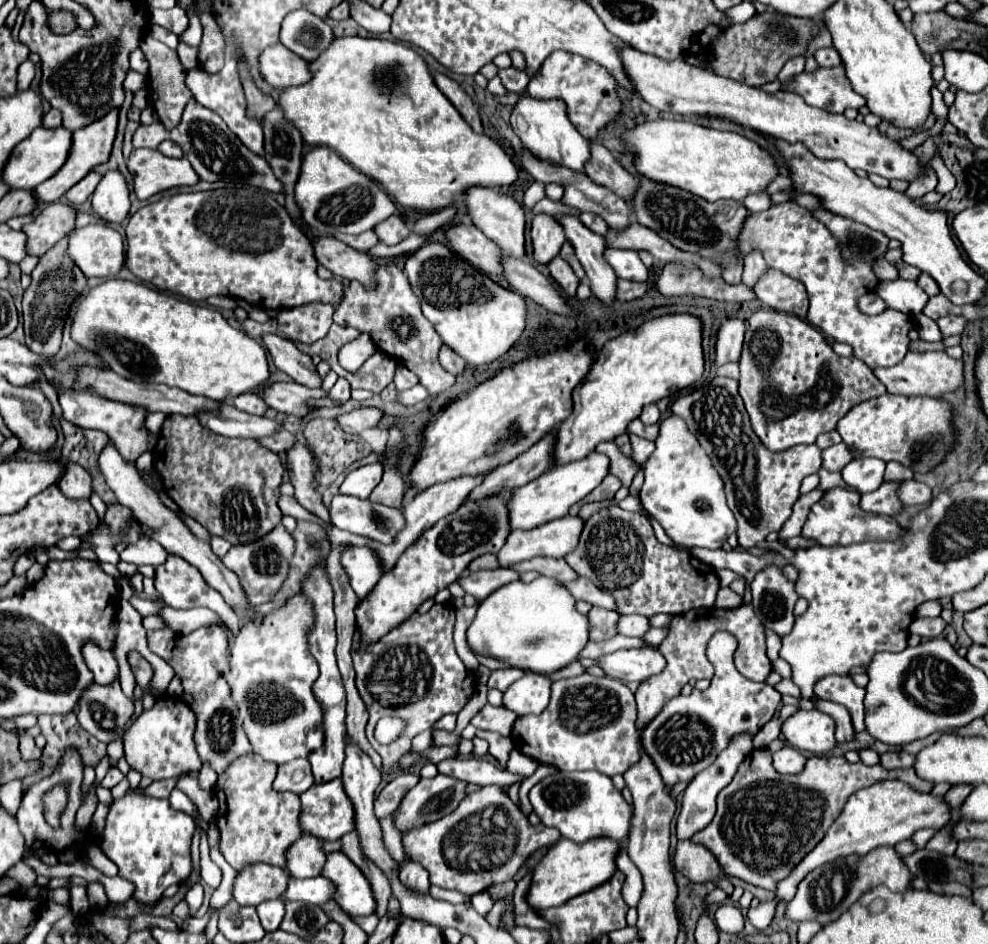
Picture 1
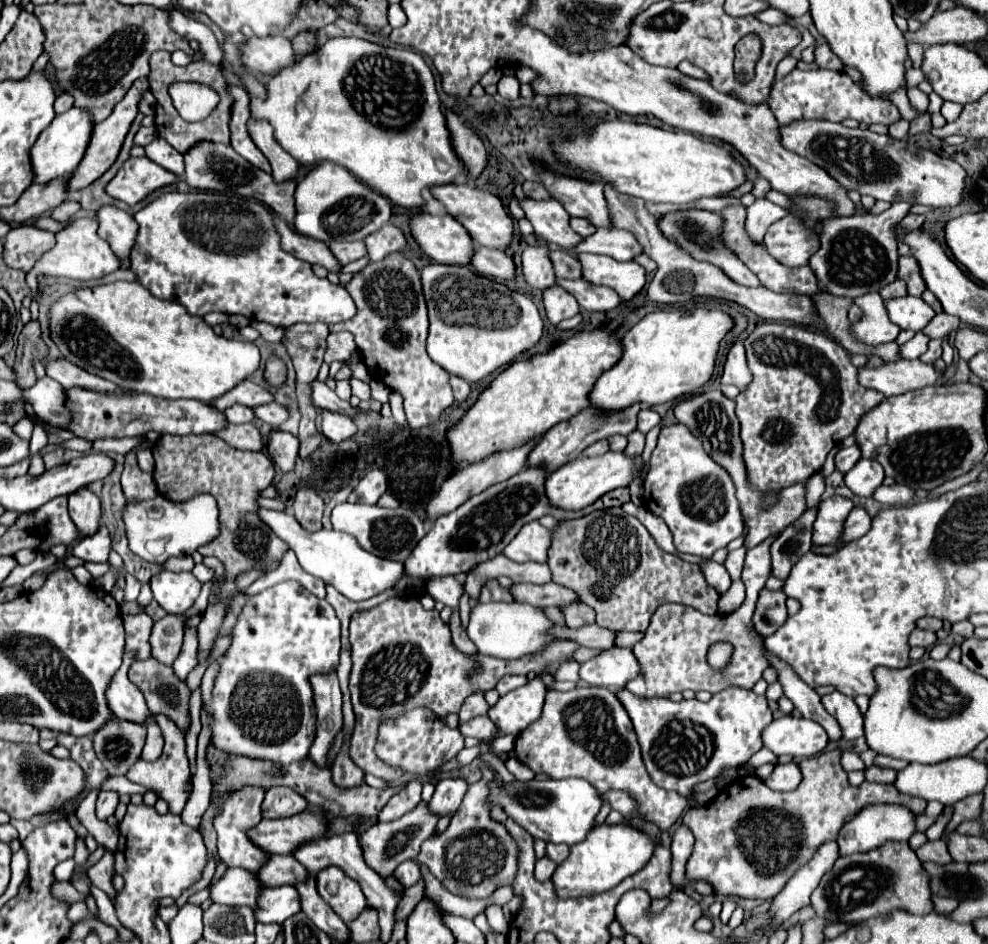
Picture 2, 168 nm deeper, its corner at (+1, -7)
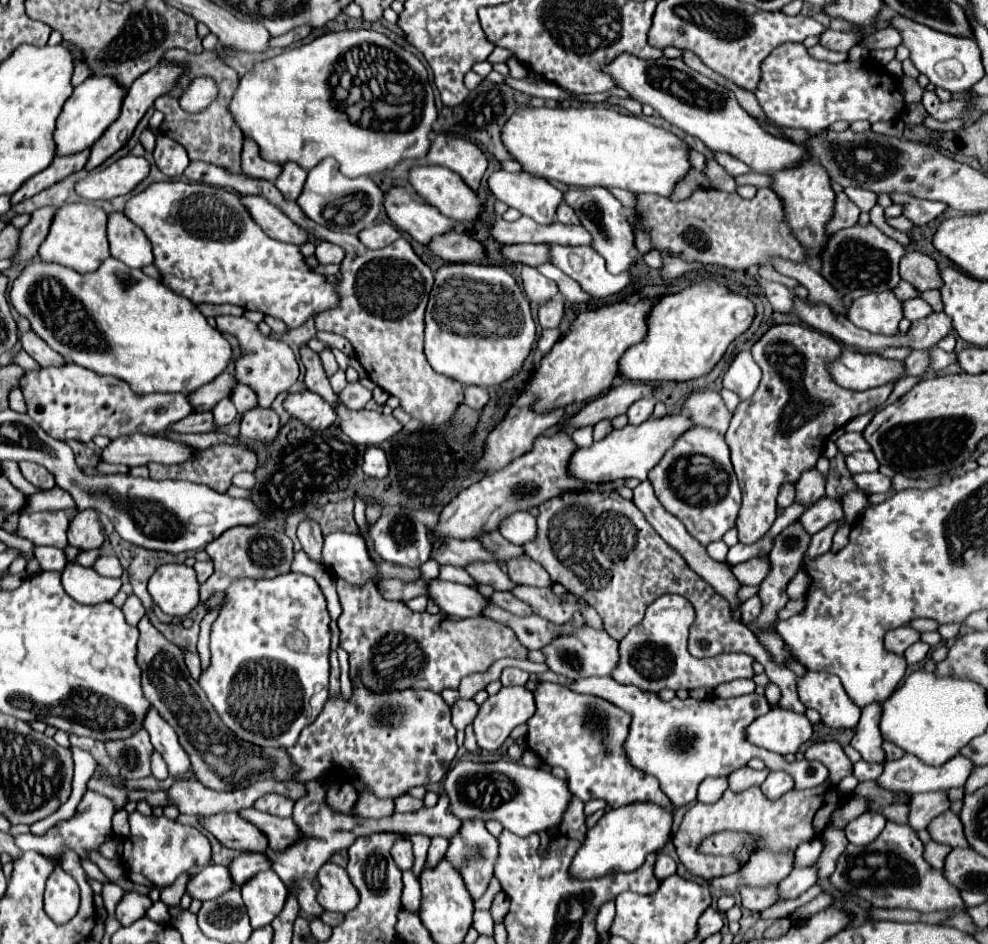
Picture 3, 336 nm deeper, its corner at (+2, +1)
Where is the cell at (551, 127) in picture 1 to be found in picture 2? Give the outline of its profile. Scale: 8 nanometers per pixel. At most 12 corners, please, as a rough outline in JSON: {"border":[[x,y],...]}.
{"border":[[540,173],[570,217],[612,227],[604,185]]}

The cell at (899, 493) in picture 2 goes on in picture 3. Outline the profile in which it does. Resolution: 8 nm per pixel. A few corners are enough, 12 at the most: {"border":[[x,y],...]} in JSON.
{"border":[[879,471],[853,475],[865,493],[885,493],[891,479]]}

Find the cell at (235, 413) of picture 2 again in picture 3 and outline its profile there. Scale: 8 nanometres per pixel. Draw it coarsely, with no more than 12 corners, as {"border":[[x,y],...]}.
{"border":[[223,399],[213,407],[215,423],[229,425],[237,409],[231,399]]}

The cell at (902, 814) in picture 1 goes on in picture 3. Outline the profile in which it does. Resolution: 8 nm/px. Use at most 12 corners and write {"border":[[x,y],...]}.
{"border":[[881,813],[849,821],[845,835],[853,845],[869,845],[885,827]]}

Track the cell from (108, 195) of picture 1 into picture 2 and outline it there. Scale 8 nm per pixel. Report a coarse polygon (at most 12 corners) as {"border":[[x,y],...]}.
{"border":[[118,207],[98,211],[98,233],[120,265],[130,261],[138,223]]}

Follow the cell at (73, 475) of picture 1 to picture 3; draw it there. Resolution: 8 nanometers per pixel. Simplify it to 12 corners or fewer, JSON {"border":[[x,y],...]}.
{"border":[[79,509],[71,519],[69,545],[83,551],[105,541],[99,515]]}

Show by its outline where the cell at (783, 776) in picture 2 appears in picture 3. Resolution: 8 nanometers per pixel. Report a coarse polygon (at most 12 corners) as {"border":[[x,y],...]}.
{"border":[[769,771],[761,791],[779,799],[793,789],[793,777],[785,771]]}

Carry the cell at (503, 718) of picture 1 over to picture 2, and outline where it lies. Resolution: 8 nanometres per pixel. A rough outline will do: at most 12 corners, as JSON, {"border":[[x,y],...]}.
{"border":[[486,715],[464,721],[464,737],[490,739],[496,725]]}

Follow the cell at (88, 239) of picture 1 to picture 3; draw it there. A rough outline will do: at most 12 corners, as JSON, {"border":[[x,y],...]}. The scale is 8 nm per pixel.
{"border":[[63,205],[39,247],[41,261],[77,273],[109,257],[107,213]]}

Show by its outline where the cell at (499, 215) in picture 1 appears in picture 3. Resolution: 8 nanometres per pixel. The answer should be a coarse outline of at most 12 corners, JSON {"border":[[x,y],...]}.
{"border":[[413,167],[409,183],[455,221],[475,221],[483,199],[445,167]]}

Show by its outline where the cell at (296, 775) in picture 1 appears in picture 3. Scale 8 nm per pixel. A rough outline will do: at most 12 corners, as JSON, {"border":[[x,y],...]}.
{"border":[[267,793],[255,801],[255,809],[291,817],[293,799]]}

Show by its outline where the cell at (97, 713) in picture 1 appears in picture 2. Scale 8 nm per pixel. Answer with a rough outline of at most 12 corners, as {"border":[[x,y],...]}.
{"border":[[122,719],[94,735],[108,775],[126,775],[146,743],[146,727]]}

